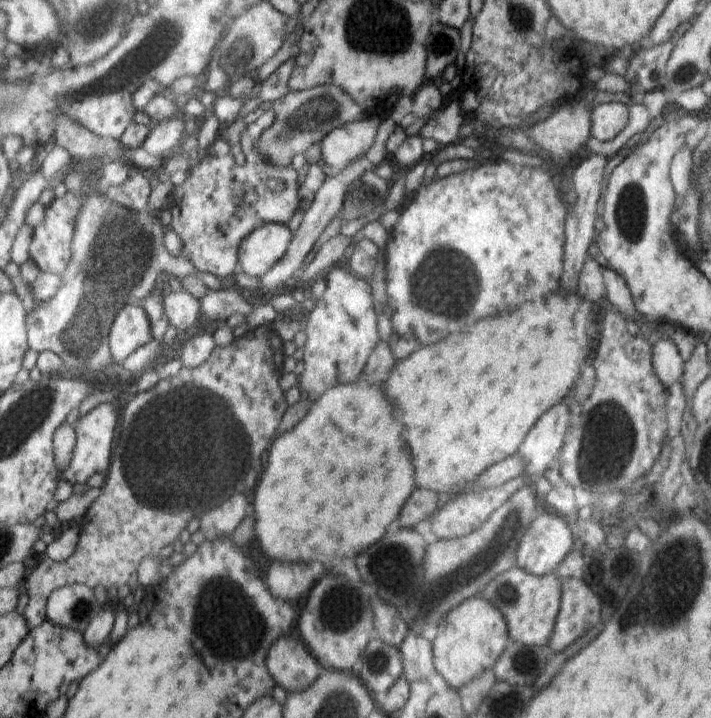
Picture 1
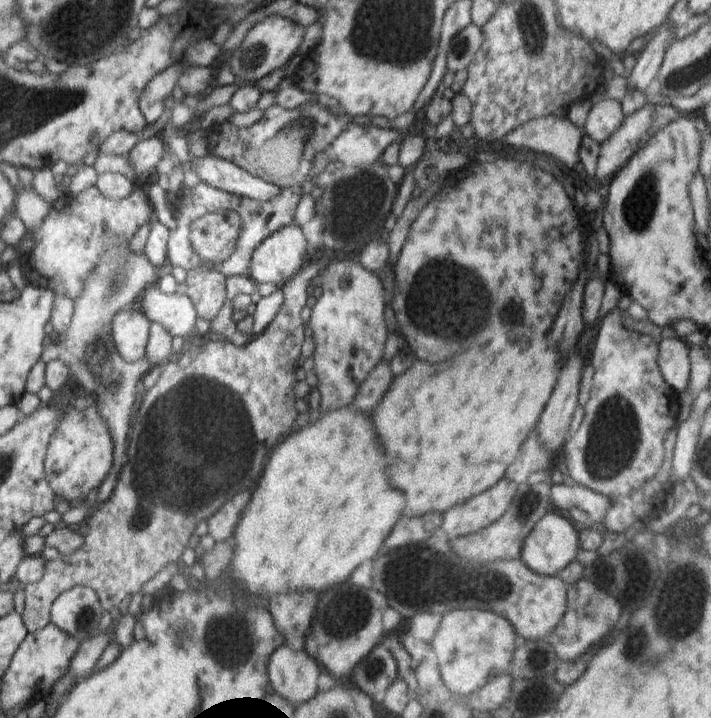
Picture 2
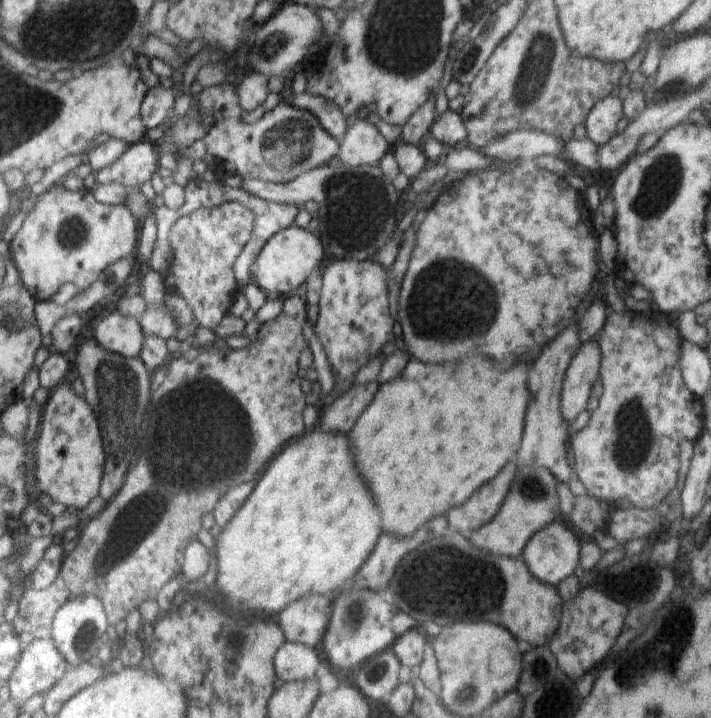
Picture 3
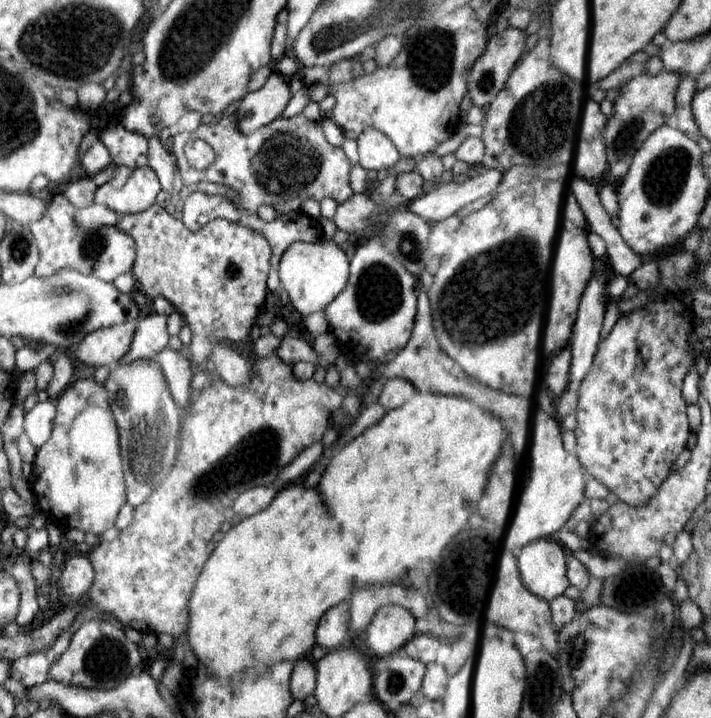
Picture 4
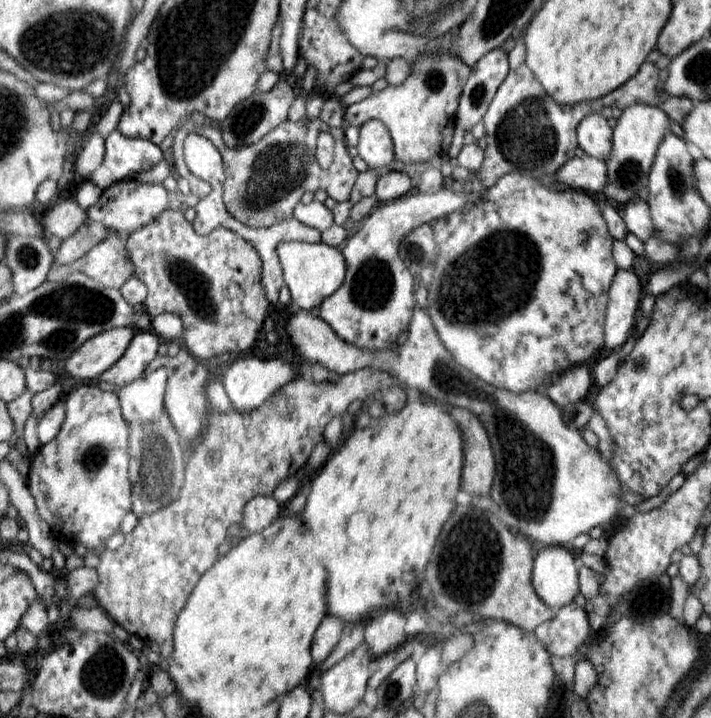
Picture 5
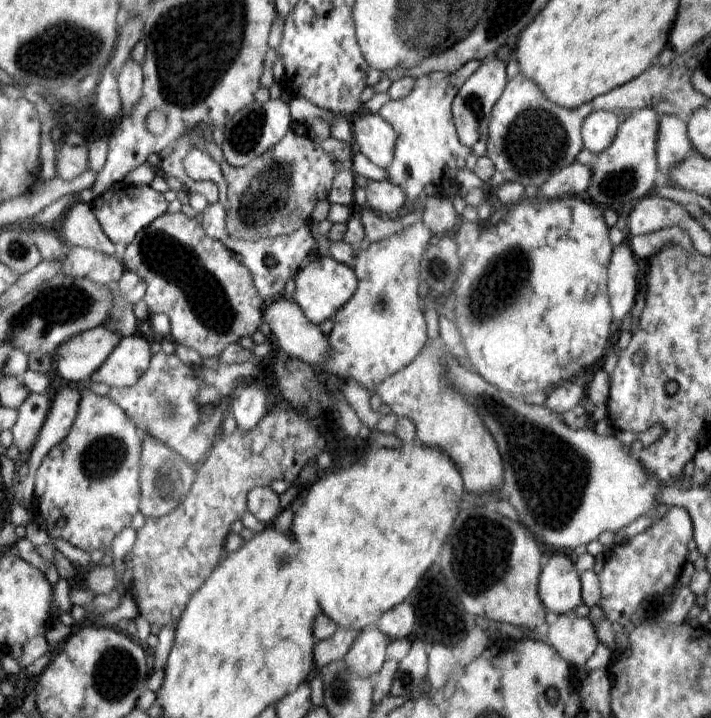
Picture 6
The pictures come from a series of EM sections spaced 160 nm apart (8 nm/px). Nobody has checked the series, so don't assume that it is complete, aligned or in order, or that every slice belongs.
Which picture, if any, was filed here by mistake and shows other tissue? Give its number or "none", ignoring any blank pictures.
none

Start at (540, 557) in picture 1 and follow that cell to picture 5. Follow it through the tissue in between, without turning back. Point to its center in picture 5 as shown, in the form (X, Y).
(556, 577)

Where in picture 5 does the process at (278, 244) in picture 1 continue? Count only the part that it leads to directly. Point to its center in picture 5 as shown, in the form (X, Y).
(313, 273)

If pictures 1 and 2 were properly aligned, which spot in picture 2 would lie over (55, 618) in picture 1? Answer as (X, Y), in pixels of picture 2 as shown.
(58, 613)

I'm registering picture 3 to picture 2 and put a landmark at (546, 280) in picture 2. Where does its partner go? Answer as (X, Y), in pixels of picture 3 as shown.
(546, 276)

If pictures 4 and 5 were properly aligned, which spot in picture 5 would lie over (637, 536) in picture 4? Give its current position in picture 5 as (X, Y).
(646, 541)

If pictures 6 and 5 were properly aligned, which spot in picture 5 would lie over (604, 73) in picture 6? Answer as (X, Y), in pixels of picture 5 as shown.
(594, 80)

